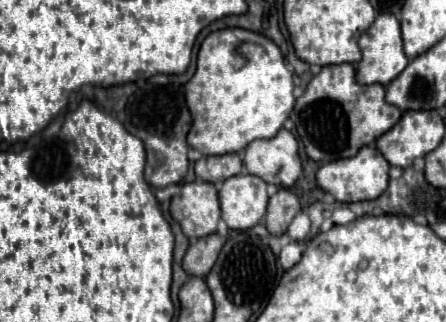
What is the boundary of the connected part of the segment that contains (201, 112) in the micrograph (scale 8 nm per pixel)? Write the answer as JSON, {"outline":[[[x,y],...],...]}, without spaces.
{"outline":[[[244,28],[208,34],[198,52],[196,74],[186,84],[186,104],[194,118],[188,144],[210,156],[240,152],[256,138],[276,136],[296,102],[292,78],[280,48],[270,38]]]}

